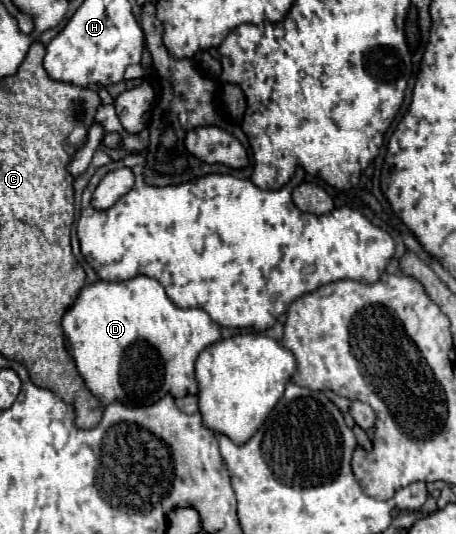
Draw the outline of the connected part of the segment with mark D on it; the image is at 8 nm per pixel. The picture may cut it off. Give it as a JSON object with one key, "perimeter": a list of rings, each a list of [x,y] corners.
{"perimeter":[[[136,277],[122,283],[96,281],[86,285],[76,303],[64,313],[62,329],[68,337],[68,353],[72,355],[84,385],[90,389],[94,397],[98,397],[100,405],[106,407],[114,401],[126,405],[154,405],[164,395],[186,397],[196,395],[196,379],[194,379],[194,361],[202,349],[220,341],[220,325],[214,323],[206,311],[202,309],[180,309],[176,307],[164,287],[150,277]]]}

